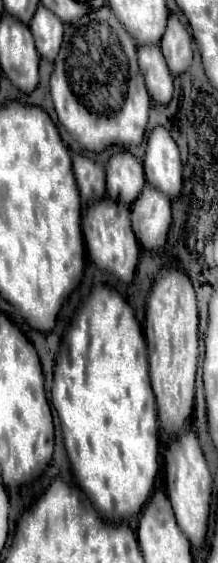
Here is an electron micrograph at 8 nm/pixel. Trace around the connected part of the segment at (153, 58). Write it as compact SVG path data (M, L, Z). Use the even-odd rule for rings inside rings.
M157 45L141 47L137 57L139 57L139 71L145 79L151 99L159 105L169 105L173 97L173 77L167 69L161 49Z

